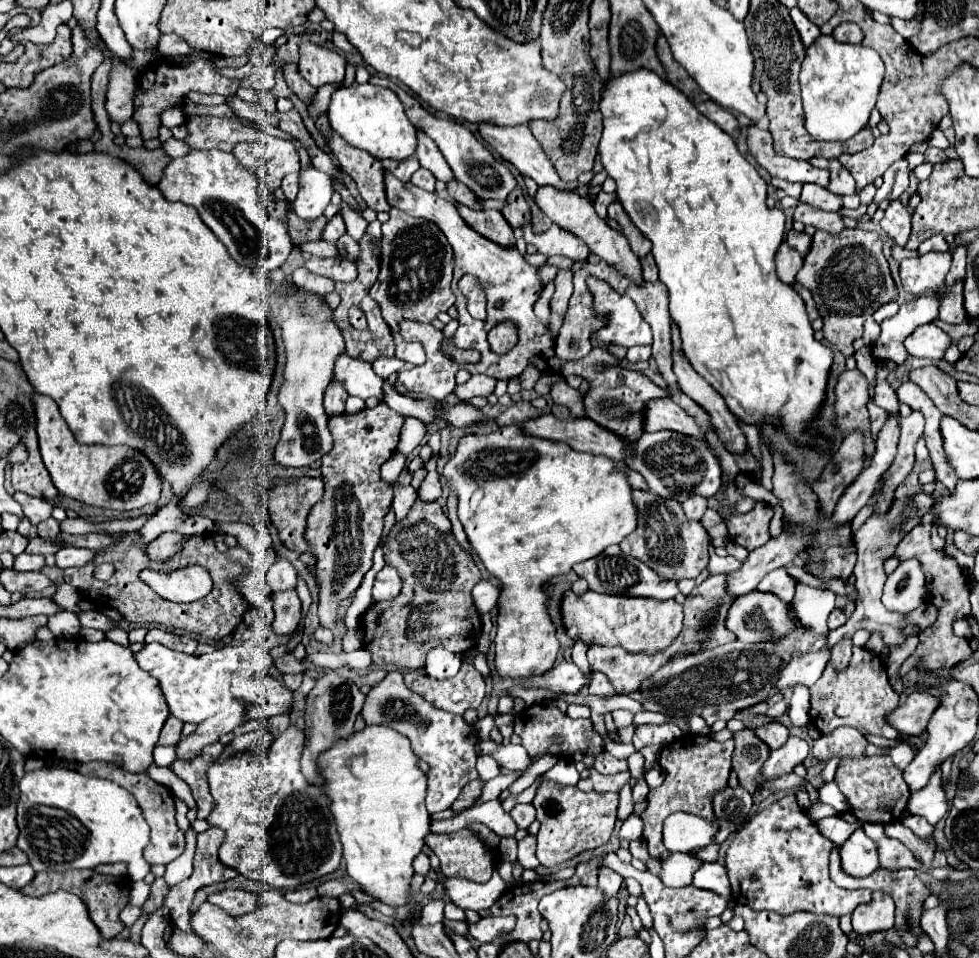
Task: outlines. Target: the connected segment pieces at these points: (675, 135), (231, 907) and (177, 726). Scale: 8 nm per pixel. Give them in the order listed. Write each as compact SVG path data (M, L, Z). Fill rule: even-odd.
M639 69L633 73L625 73L617 79L609 79L605 85L603 99L601 99L601 113L603 113L603 137L599 143L599 159L605 167L605 171L609 173L609 177L613 177L617 183L615 193L617 193L623 209L627 211L631 221L637 225L637 229L653 243L651 253L653 253L655 263L659 267L659 281L665 283L665 287L669 291L671 317L681 327L685 357L689 359L693 369L699 375L703 375L713 385L713 389L725 399L727 409L739 421L743 421L747 425L757 425L757 427L763 427L763 425L783 427L785 433L791 439L795 439L801 447L811 447L815 451L827 453L831 449L831 441L821 435L807 435L807 427L811 425L811 421L815 421L819 417L819 411L827 399L827 379L829 379L831 365L833 365L833 351L827 345L815 341L801 295L791 285L783 283L777 277L775 255L779 251L779 245L785 239L785 215L777 207L775 209L767 207L765 181L759 177L755 167L737 151L735 141L725 131L715 127L713 121L709 121L707 117L699 115L699 111L691 105L691 101L687 97L683 97L683 93L679 93L679 89L675 89L671 83L663 81L657 73L653 73L649 69Z
M225 889L225 891L217 891L209 895L209 901L221 907L223 911L227 911L229 915L237 917L237 915L245 915L255 909L257 895L249 891L241 891L241 889Z
M169 715L163 729L161 729L161 737L159 737L157 745L175 745L175 743L179 743L181 741L181 729L183 729L183 721Z

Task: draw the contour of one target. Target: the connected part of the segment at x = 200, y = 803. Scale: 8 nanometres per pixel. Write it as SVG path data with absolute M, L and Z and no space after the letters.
M211 743L211 745L203 747L203 753L199 753L199 757L195 757L191 761L175 759L171 763L171 771L179 779L183 779L193 791L193 797L197 801L197 819L205 819L211 813L213 797L211 797L209 785L207 785L207 769L217 761L221 751L223 751L221 743Z

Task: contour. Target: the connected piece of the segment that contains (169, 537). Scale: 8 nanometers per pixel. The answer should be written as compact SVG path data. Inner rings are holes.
M173 531L163 533L145 547L145 553L147 553L147 557L151 557L151 561L159 561L159 563L169 561L177 551L183 549L185 539L187 539L187 535L183 535L183 533L173 533Z

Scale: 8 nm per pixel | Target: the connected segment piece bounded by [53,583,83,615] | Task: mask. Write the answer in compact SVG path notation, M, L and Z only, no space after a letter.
M69 583L59 585L59 591L57 591L57 595L55 595L53 599L55 599L65 611L71 611L71 613L75 613L75 615L83 613L81 607L79 607L79 593L77 593L77 589L75 589L73 585L69 585Z

